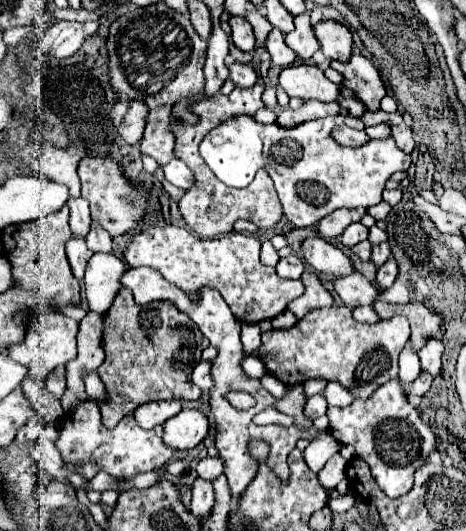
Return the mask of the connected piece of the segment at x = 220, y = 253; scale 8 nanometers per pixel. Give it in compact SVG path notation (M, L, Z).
M150 227L132 237L124 253L128 267L152 267L160 271L170 283L196 295L200 287L208 285L218 289L236 315L238 321L258 323L262 319L274 319L286 305L304 293L302 281L280 279L274 267L266 267L260 261L261 242L252 235L228 233L220 239L198 239L184 227Z

